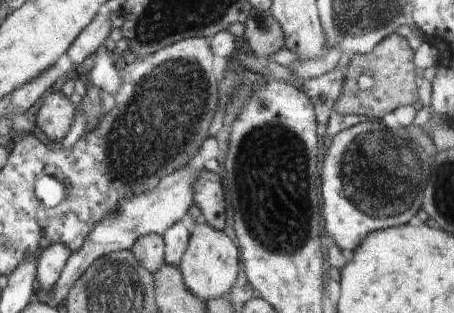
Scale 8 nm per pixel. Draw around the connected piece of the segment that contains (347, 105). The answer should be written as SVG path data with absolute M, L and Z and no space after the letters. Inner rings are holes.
M399 34L387 35L367 55L355 55L350 58L350 63L345 68L341 95L335 103L333 112L337 115L365 115L389 121L393 109L412 106L418 100L419 79L415 73L414 51L409 47L407 39ZM361 75L371 75L371 89L359 88Z

